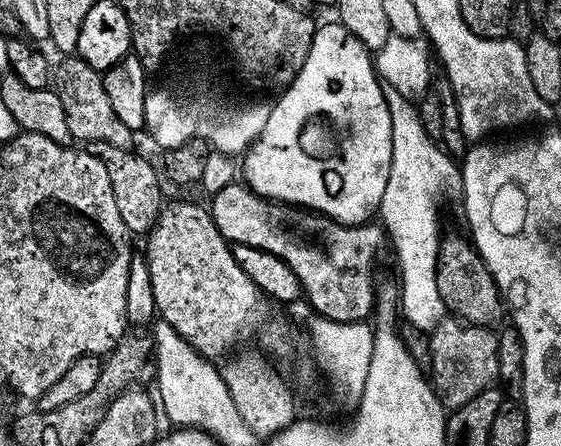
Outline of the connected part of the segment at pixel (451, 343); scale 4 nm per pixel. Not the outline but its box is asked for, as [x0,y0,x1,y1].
[429,318,497,409]

